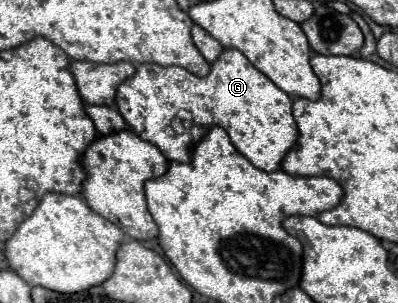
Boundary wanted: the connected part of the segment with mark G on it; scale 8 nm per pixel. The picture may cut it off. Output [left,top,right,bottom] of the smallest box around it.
[116,49,298,171]

